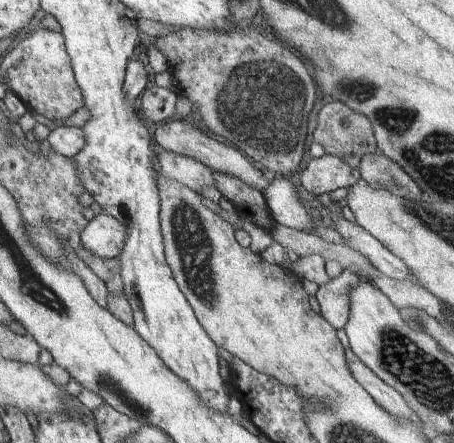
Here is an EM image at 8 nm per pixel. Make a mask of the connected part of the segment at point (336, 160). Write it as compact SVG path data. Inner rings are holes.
M328 154L313 159L299 177L302 186L315 195L332 192L336 188L349 189L363 180L359 169L353 169L340 157Z

